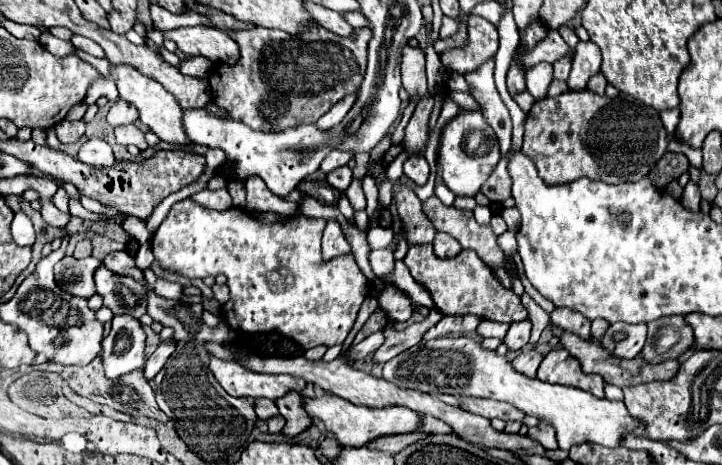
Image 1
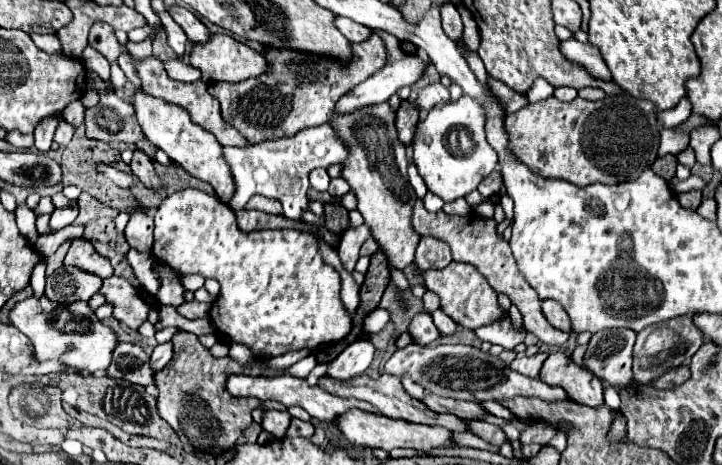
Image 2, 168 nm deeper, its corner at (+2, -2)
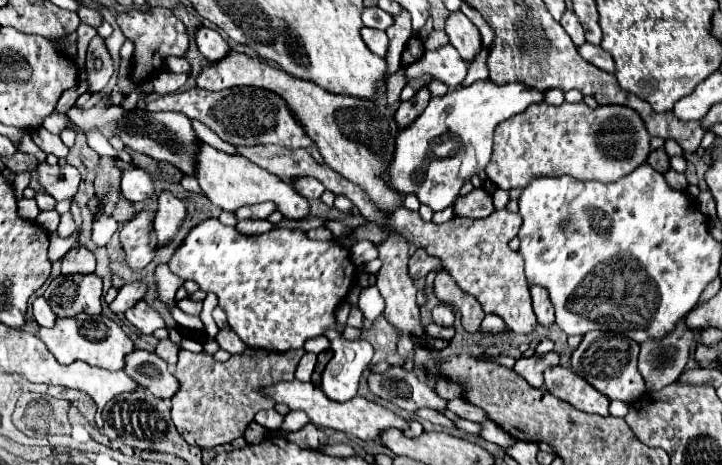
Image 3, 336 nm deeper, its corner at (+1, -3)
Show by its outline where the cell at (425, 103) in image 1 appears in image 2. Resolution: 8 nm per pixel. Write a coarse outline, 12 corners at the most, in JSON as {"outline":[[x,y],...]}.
{"outline":[[440,82],[426,86],[416,108],[428,114],[436,104],[450,100]]}

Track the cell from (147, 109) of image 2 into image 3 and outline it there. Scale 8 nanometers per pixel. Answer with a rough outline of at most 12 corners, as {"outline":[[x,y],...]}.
{"outline":[[205,143],[197,181],[223,211],[273,201],[285,219],[309,215],[289,183]]}

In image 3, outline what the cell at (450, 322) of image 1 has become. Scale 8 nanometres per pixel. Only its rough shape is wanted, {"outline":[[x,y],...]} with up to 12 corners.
{"outline":[[447,303],[433,309],[433,321],[445,327],[453,325],[455,313]]}

